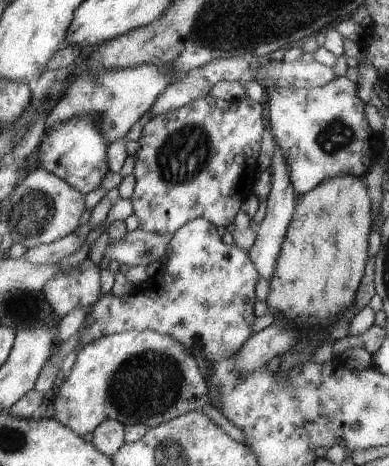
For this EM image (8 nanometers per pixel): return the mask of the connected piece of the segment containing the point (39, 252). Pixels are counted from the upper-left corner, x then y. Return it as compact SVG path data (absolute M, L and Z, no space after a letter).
M70 234L49 244L37 245L32 249L27 249L22 257L34 265L53 265L65 256L79 250L85 241L76 234Z

